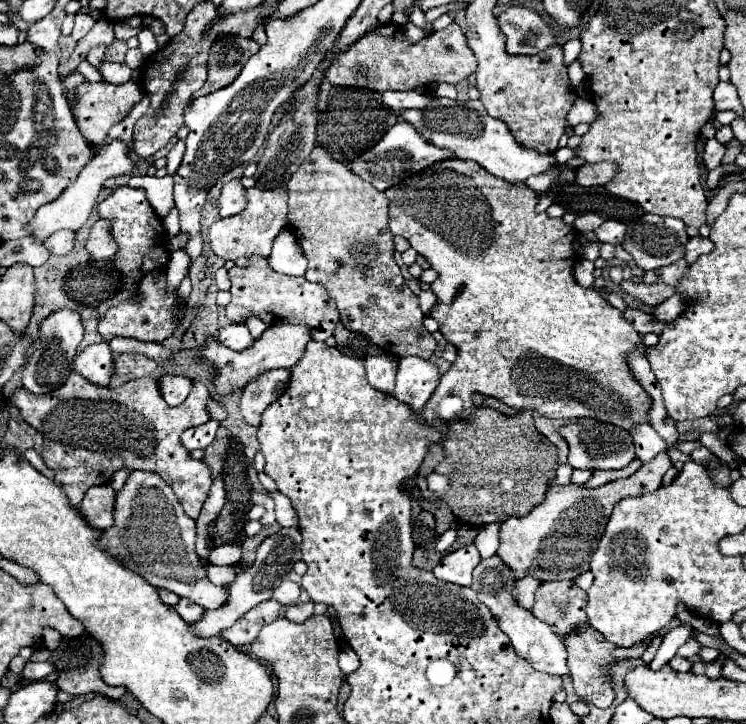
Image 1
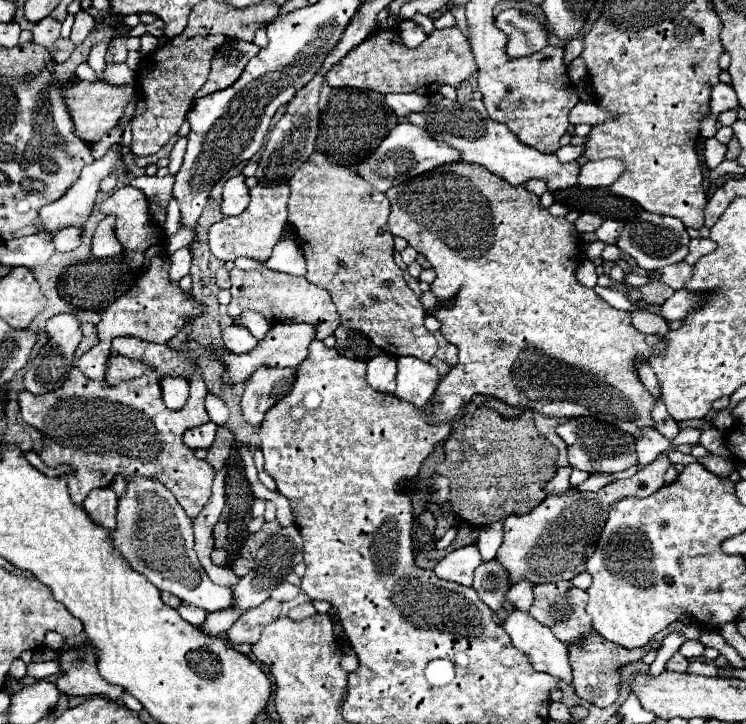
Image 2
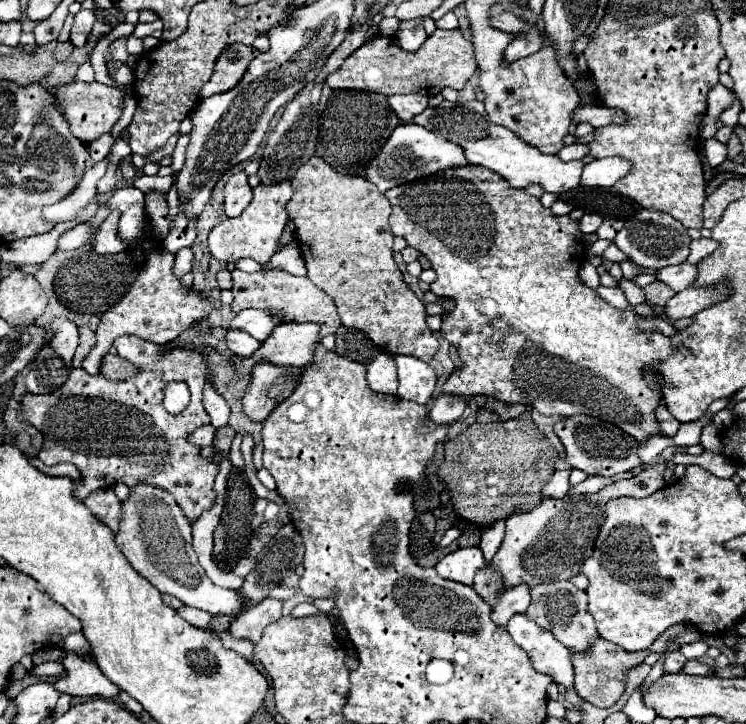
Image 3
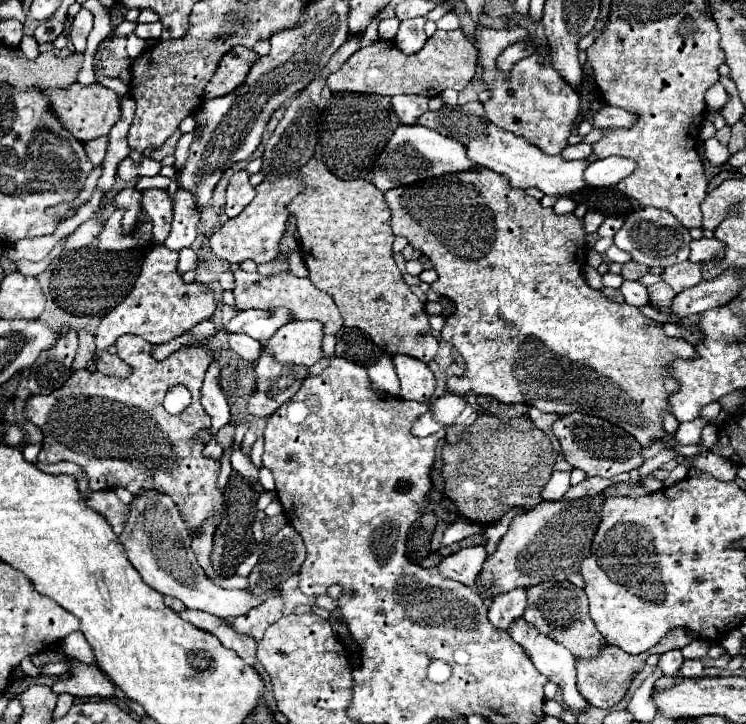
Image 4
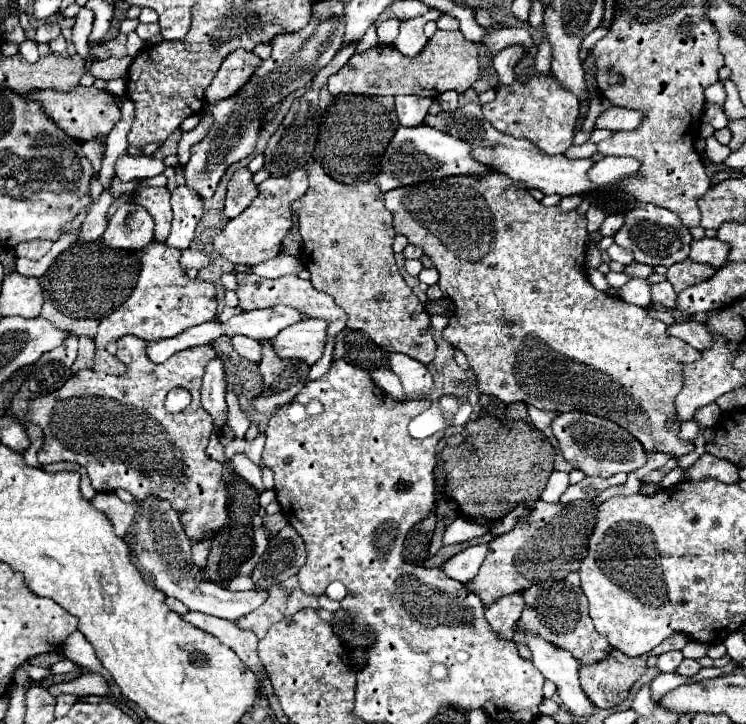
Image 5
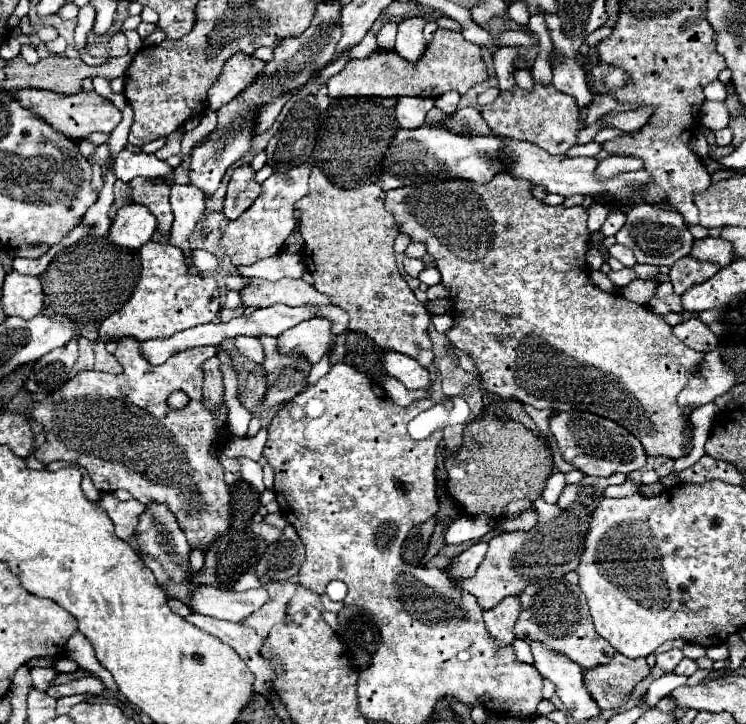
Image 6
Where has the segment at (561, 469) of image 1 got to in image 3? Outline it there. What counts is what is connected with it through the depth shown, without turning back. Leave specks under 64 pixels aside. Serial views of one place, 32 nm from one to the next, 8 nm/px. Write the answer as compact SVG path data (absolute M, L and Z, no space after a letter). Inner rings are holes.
M570 470L554 472L552 480L542 488L542 496L544 498L564 498L566 492L568 492L568 488L570 488L568 476L570 476Z

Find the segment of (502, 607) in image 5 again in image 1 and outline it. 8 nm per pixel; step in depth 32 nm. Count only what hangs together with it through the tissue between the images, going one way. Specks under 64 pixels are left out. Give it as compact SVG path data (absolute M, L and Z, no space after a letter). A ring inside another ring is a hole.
M526 576L526 578L522 578L522 580L516 582L516 588L512 590L512 598L514 598L522 608L530 610L532 604L534 604L534 592L536 592L538 586L540 586L540 582L538 582L534 576Z

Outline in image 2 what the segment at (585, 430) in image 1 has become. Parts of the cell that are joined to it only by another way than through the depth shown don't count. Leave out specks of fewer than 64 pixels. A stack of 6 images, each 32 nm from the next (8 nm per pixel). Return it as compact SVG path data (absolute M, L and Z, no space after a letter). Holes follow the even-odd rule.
M578 416L578 418L570 418L564 424L558 424L556 432L566 442L568 462L572 468L586 470L590 474L596 474L596 472L614 474L614 472L628 470L630 466L638 464L634 436L622 432L620 428L616 428L608 422L600 422L600 420L590 418L590 416Z

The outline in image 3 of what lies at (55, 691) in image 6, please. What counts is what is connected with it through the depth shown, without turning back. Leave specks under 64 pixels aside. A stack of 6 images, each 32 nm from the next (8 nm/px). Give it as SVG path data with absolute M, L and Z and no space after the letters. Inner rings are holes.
M66 654L64 658L66 674L58 678L54 688L70 696L102 696L116 698L118 688L112 682L106 682L106 676L98 670L94 660L84 660L76 654Z

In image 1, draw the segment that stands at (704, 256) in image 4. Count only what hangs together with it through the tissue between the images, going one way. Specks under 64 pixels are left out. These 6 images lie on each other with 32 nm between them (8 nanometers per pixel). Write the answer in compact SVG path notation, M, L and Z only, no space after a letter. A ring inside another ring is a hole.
M702 236L690 238L688 244L686 244L686 256L684 256L684 260L688 264L694 264L698 260L698 256L712 252L712 248L714 248L714 244L708 238L702 238Z

